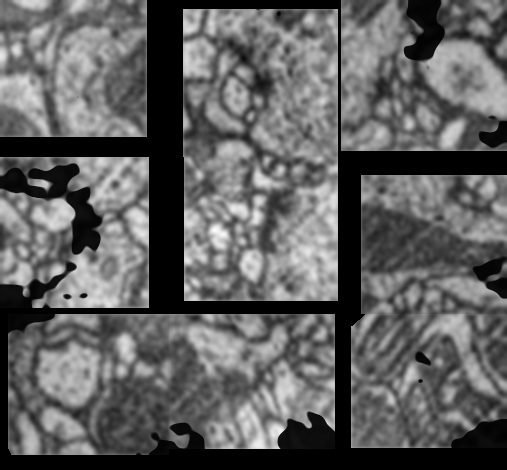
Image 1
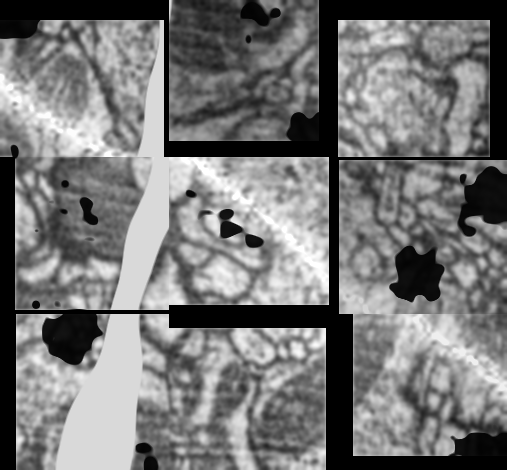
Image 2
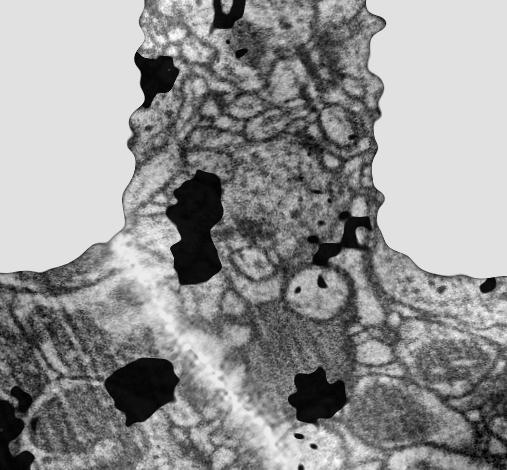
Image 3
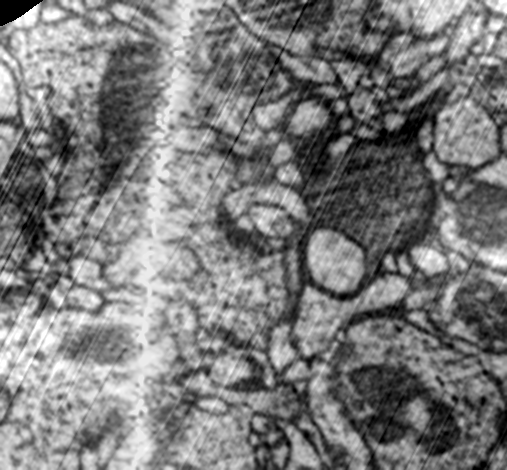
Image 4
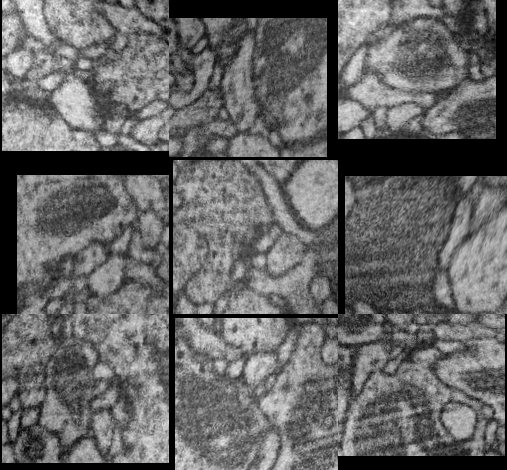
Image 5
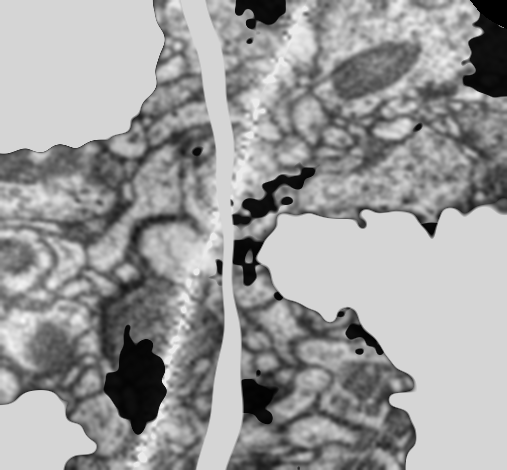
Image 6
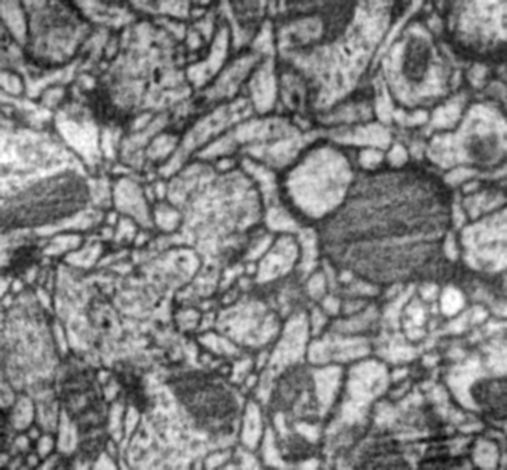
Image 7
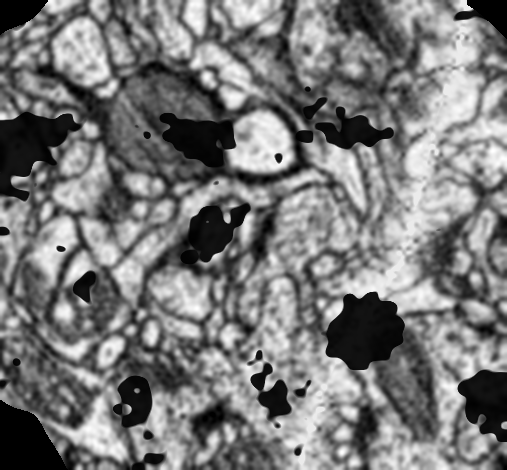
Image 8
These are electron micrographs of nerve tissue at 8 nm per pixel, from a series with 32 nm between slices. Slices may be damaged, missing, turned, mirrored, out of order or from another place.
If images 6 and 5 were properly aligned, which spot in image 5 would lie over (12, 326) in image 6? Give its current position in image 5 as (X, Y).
(487, 91)

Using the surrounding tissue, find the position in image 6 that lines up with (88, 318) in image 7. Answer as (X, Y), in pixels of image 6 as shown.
(441, 165)

